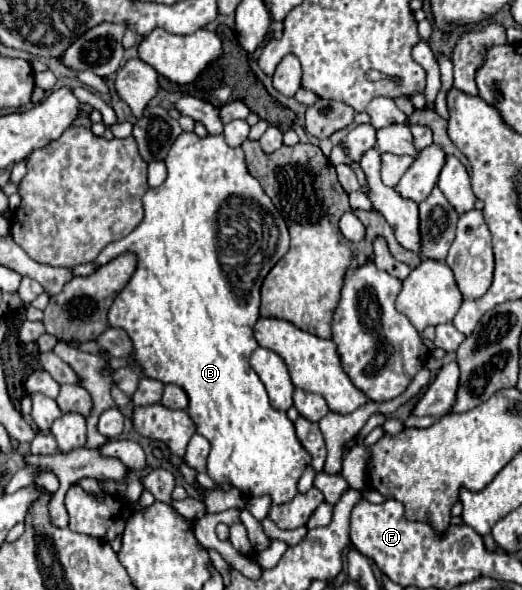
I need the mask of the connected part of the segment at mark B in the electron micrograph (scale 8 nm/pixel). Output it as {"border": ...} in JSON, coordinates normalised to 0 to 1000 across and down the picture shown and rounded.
{"border":[[[349,224],[341,231],[341,237],[330,244],[330,251],[326,251],[326,258],[318,264],[318,285],[322,285],[322,302],[314,305],[314,312],[303,315],[303,319],[287,319],[276,329],[276,336],[272,336],[272,342],[276,342],[276,369],[272,369],[272,376],[245,400],[238,400],[234,407],[207,414],[192,427],[192,434],[184,437],[188,447],[207,447],[211,441],[218,441],[222,434],[230,434],[238,427],[257,427],[264,434],[264,454],[261,454],[253,475],[241,481],[241,488],[218,508],[218,515],[211,522],[211,532],[207,532],[207,546],[211,546],[211,553],[238,556],[245,563],[245,569],[257,580],[257,603],[272,617],[276,634],[284,641],[295,641],[295,644],[307,644],[307,647],[341,651],[356,664],[356,671],[364,678],[360,702],[375,715],[379,736],[391,739],[402,749],[402,756],[406,756],[402,773],[398,773],[398,807],[410,810],[421,820],[437,817],[437,820],[452,824],[464,837],[475,837],[479,844],[513,841],[521,858],[552,854],[552,851],[559,851],[559,841],[567,841],[567,834],[571,834],[567,831],[571,810],[594,790],[594,773],[579,759],[579,753],[571,749],[567,732],[563,732],[563,719],[552,712],[548,698],[533,698],[533,695],[525,695],[517,688],[506,651],[498,647],[494,634],[475,617],[479,600],[494,590],[494,580],[487,576],[487,549],[498,539],[498,485],[502,485],[510,464],[525,454],[525,447],[556,420],[556,400],[552,400],[548,376],[536,366],[536,359],[529,356],[529,349],[521,346],[521,339],[502,322],[502,315],[494,312],[494,305],[475,295],[471,278],[467,278],[464,251],[441,251],[429,241],[429,231],[379,234],[372,224]]]}

